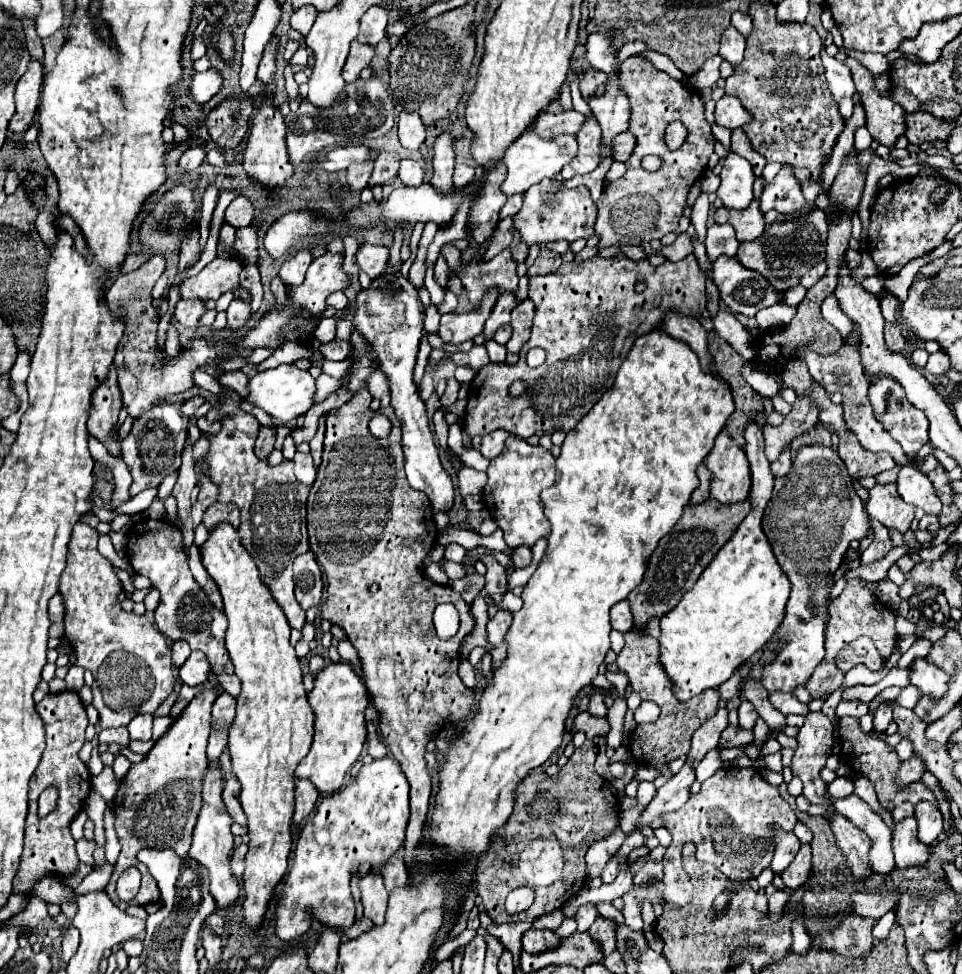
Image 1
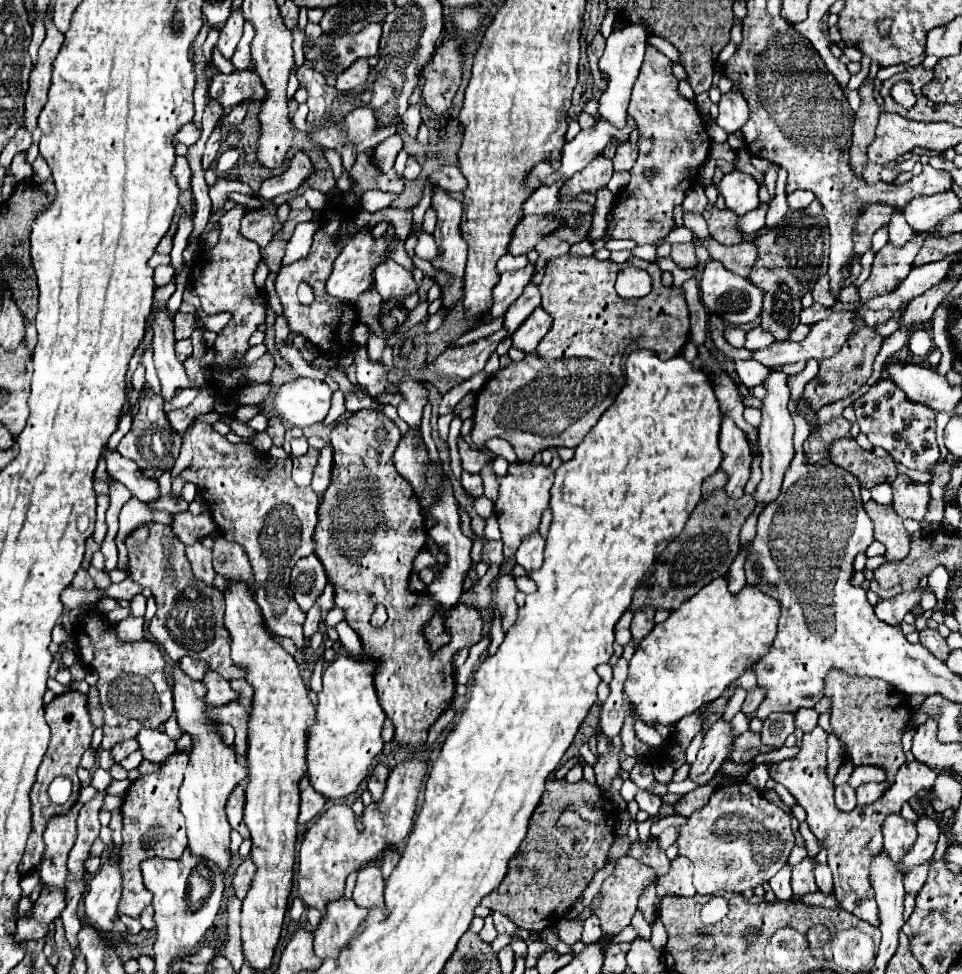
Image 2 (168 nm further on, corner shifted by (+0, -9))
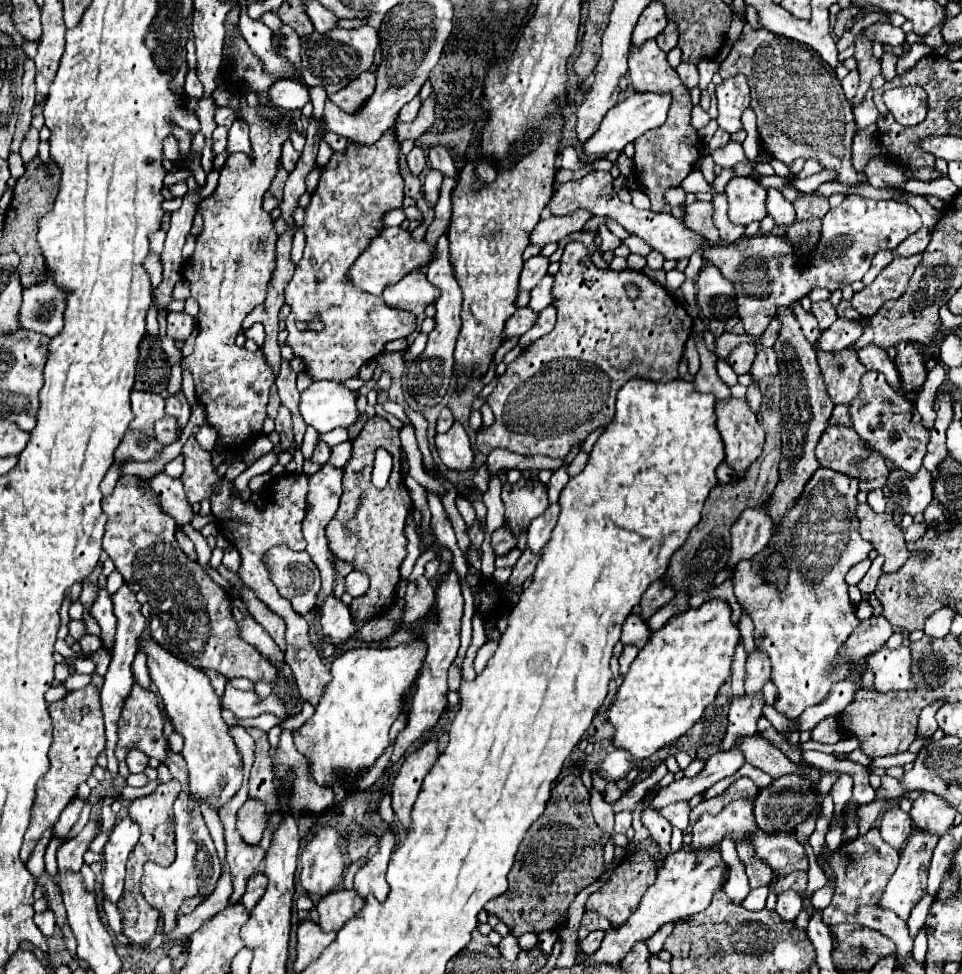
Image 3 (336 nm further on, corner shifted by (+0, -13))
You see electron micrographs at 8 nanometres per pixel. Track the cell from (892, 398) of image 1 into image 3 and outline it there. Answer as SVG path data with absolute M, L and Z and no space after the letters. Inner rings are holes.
M866 371L862 375L860 391L850 403L850 417L856 433L878 449L878 453L882 453L888 461L906 473L916 473L916 469L922 467L930 433L922 427L916 405L908 403L900 391L894 391L882 373Z

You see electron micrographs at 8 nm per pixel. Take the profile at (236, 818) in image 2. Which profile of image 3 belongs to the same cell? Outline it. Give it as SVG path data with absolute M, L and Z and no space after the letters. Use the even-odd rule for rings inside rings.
M248 799L238 811L236 827L248 845L258 845L268 821L270 821L270 811L266 809L266 805L256 799Z

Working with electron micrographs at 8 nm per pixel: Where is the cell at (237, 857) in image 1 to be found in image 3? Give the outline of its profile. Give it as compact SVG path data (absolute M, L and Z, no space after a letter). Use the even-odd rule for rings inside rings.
M256 873L248 879L248 885L246 885L246 893L242 897L242 903L246 903L246 909L252 911L254 905L260 901L260 897L264 895L266 891L266 875L264 873Z

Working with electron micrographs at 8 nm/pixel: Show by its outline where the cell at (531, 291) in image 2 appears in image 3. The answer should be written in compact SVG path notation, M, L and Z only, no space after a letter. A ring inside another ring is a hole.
M546 275L534 289L532 289L532 299L528 303L530 309L542 311L548 305L552 305L556 299L552 295L552 285L554 285L554 275Z

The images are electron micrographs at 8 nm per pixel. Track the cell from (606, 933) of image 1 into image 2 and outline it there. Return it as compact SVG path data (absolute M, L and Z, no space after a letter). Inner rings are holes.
M624 855L618 859L616 863L616 869L612 871L612 875L602 883L602 893L604 893L604 899L602 899L602 905L600 909L596 911L598 919L600 919L600 927L606 935L612 935L612 933L620 933L622 929L626 929L630 925L630 919L636 911L636 903L638 903L638 895L640 891L646 887L646 883L650 879L654 879L654 869L650 869L648 865L644 865L642 861L630 857L630 855Z

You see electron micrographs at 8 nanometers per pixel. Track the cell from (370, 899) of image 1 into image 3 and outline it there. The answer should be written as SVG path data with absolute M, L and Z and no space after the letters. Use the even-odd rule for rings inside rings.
M388 829L382 837L380 837L380 845L378 851L358 869L356 877L354 877L354 889L358 895L366 897L368 893L374 895L378 901L384 901L388 895L388 883L386 883L386 869L388 869L388 861L394 849L394 833Z

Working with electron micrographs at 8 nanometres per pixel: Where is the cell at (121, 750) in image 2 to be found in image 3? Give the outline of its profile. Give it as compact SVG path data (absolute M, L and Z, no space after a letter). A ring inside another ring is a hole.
M132 749L126 757L126 763L130 767L130 773L142 773L148 767L148 757L140 749Z

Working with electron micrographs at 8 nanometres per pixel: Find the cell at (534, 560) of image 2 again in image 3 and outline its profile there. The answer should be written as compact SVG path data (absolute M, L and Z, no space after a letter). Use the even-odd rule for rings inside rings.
M552 503L552 505L548 505L548 509L540 517L536 517L530 523L530 527L528 527L528 549L530 551L540 553L544 549L544 545L550 539L552 529L558 521L558 515L560 515L560 505Z

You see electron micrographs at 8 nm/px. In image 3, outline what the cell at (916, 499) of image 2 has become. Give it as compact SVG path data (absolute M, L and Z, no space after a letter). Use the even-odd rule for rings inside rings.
M920 467L914 475L896 469L890 471L882 491L890 511L900 515L924 513L926 505L932 501L932 475L924 467Z

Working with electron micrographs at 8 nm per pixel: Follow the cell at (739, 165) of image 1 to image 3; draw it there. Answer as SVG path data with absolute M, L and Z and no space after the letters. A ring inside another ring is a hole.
M734 177L726 185L726 195L728 217L732 223L748 225L752 221L762 221L768 215L766 211L768 191L750 177Z

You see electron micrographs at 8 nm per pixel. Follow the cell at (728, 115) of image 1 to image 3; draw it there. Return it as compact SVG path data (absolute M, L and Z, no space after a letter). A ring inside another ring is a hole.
M734 75L724 79L716 87L718 97L718 125L728 133L736 133L742 129L742 113L750 105L750 89L748 79L744 75Z

